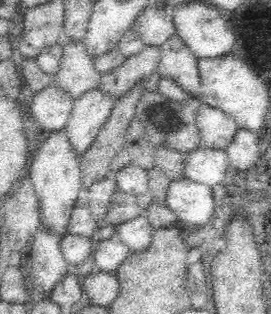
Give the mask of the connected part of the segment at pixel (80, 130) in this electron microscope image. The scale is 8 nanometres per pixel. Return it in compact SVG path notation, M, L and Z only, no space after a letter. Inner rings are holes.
M92 89L73 100L70 120L60 133L64 135L70 151L76 155L78 162L92 146L112 110L112 101L102 95L98 89Z

